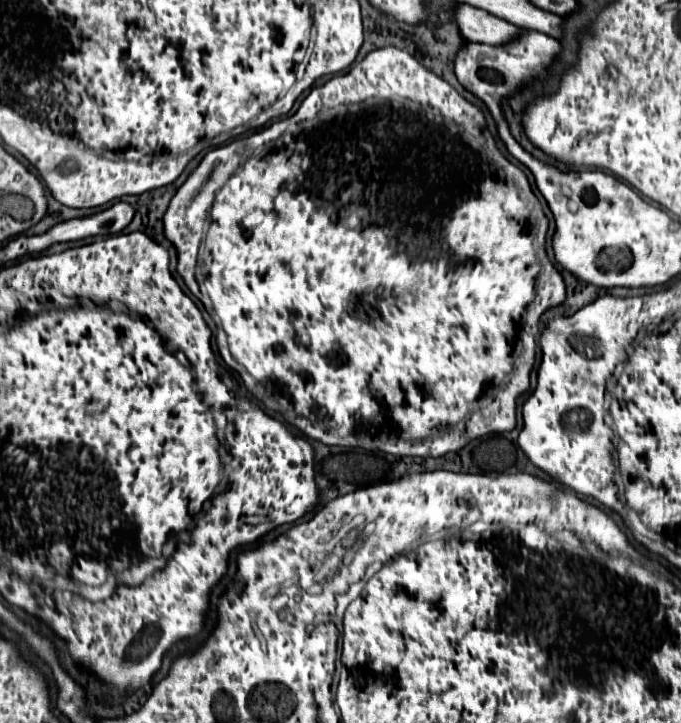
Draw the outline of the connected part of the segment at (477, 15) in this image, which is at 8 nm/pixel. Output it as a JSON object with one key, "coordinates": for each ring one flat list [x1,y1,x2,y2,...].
{"coordinates":[[461,3,455,7,453,19,457,19,459,29,467,41,475,43,487,43,487,45,499,45,499,43,511,43,515,35,519,35,519,27,483,11,477,7,471,7,467,3]]}

